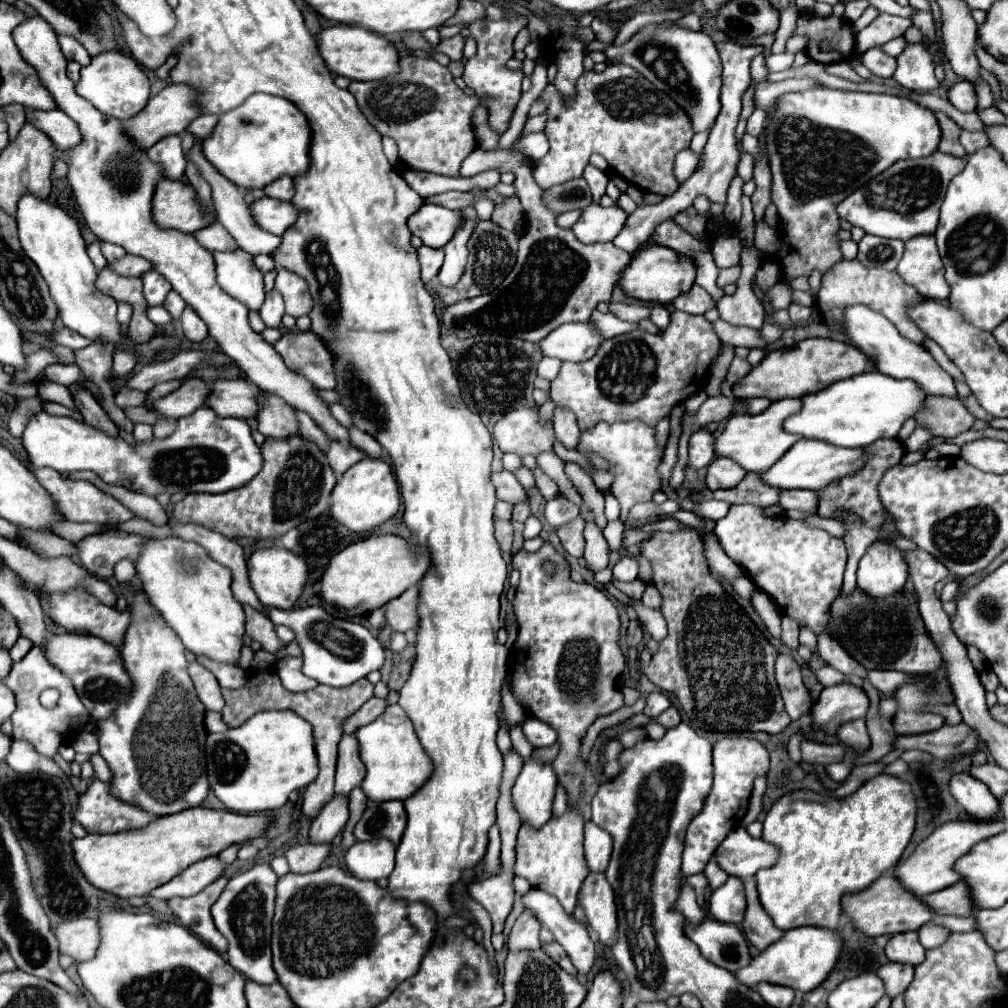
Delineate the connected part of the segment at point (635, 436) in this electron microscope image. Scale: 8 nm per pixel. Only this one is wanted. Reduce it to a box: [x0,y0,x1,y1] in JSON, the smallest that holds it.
[576,420,662,522]

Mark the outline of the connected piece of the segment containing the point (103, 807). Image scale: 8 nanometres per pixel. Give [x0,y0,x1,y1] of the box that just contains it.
[76,782,160,834]

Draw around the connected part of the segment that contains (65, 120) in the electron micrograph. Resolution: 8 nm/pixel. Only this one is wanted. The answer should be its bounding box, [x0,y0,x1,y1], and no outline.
[26,110,80,150]

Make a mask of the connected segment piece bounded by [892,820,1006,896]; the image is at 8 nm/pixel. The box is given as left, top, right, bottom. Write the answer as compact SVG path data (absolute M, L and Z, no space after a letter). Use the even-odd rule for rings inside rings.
M976 820L946 822L944 826L938 826L924 842L920 842L916 846L916 850L904 862L894 866L892 874L914 896L924 896L924 894L932 894L936 890L944 890L944 888L948 888L948 886L952 886L960 880L960 876L952 870L954 862L960 856L964 856L976 842L998 834L1000 830L1006 830L1006 824L998 822L998 820L988 820L988 822L976 822Z

